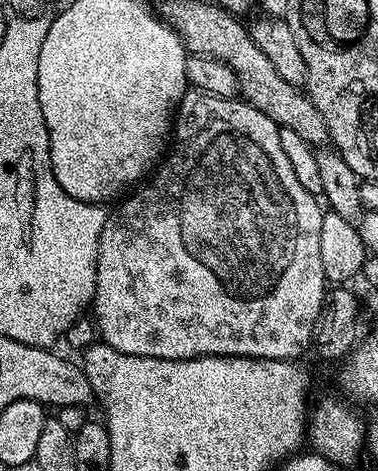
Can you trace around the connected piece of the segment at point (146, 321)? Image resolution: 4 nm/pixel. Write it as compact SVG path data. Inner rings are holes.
M195 88L182 96L172 121L172 144L153 174L154 182L135 188L131 192L135 193L123 205L115 204L114 213L112 209L104 223L104 231L100 231L92 324L105 344L128 355L177 361L193 357L263 357L292 361L301 358L306 348L311 348L313 327L328 290L324 267L320 267L320 223L324 209L315 194L300 187L300 179L296 179L296 171L292 171L292 163L288 163L288 155L284 155L284 147L280 147L278 130L278 124L268 119L264 111L246 104L245 100L217 97Z

